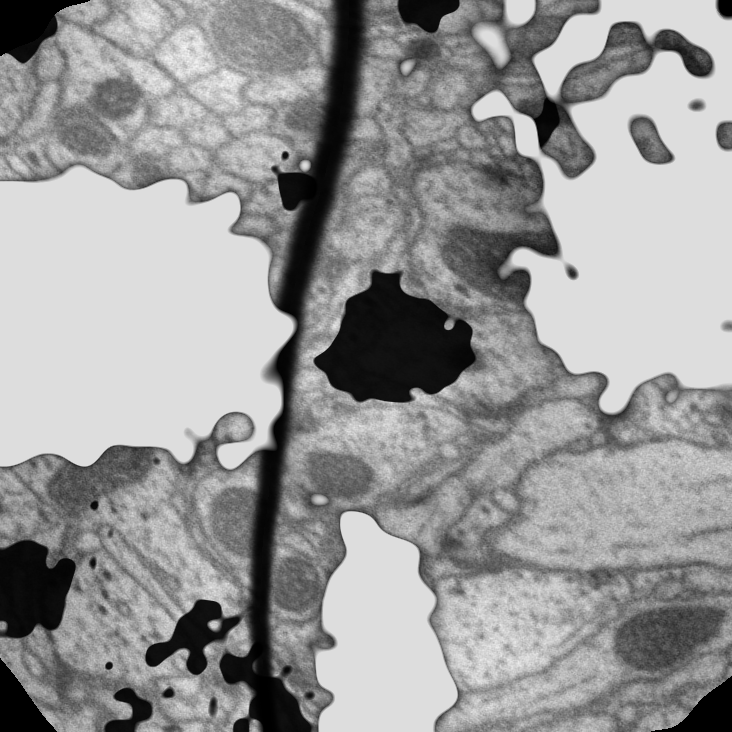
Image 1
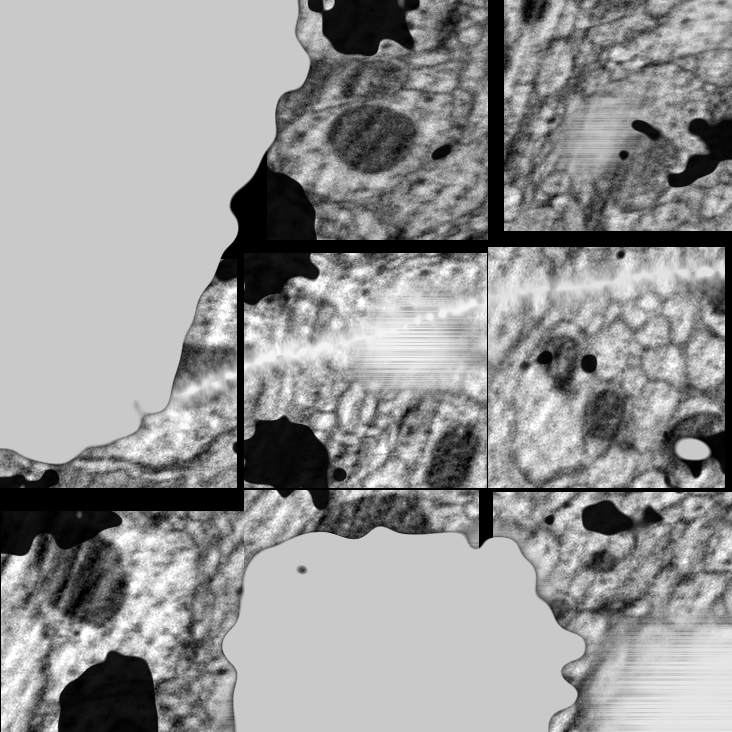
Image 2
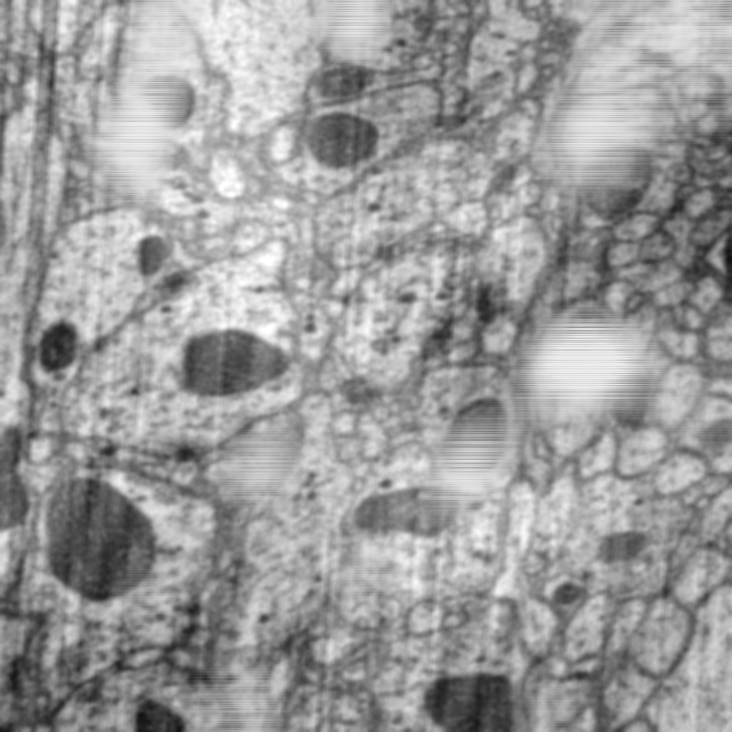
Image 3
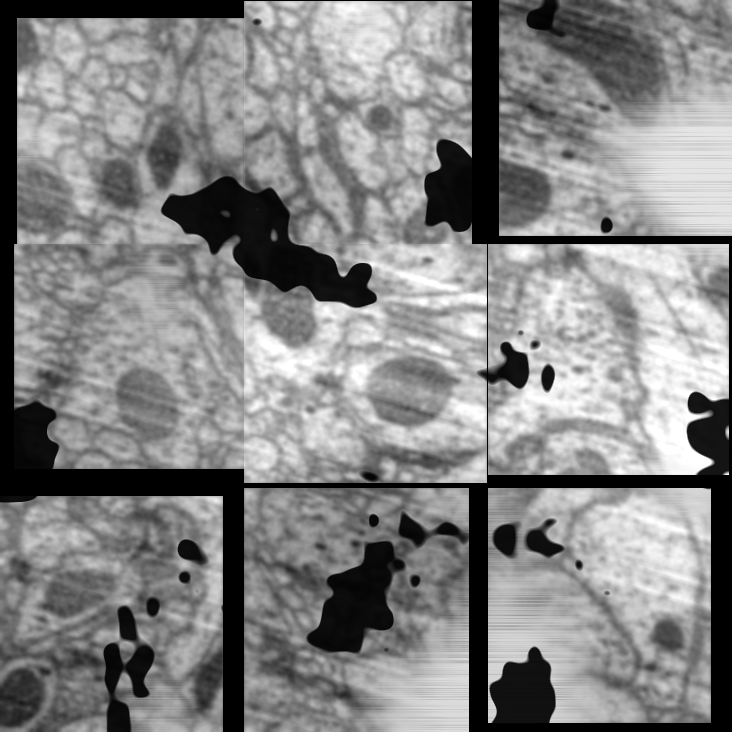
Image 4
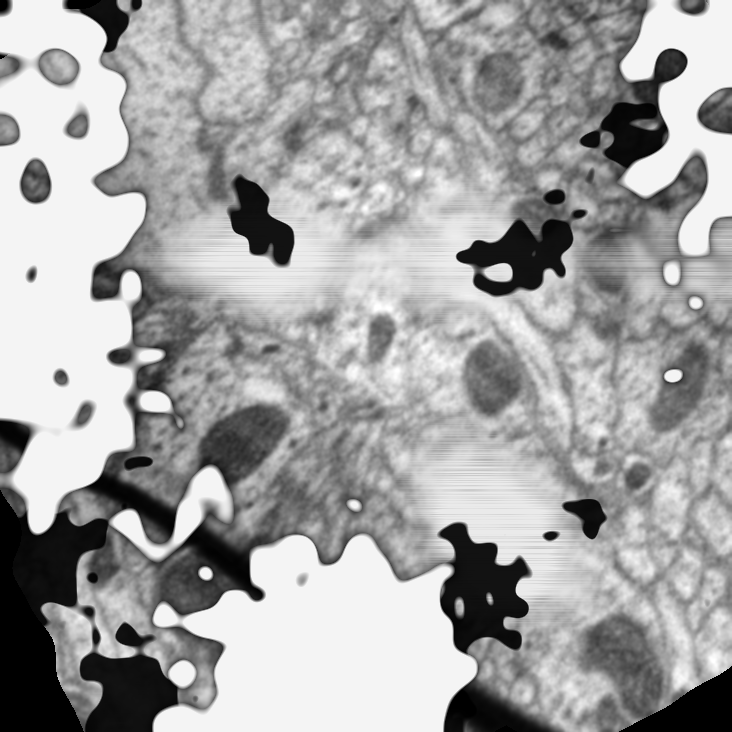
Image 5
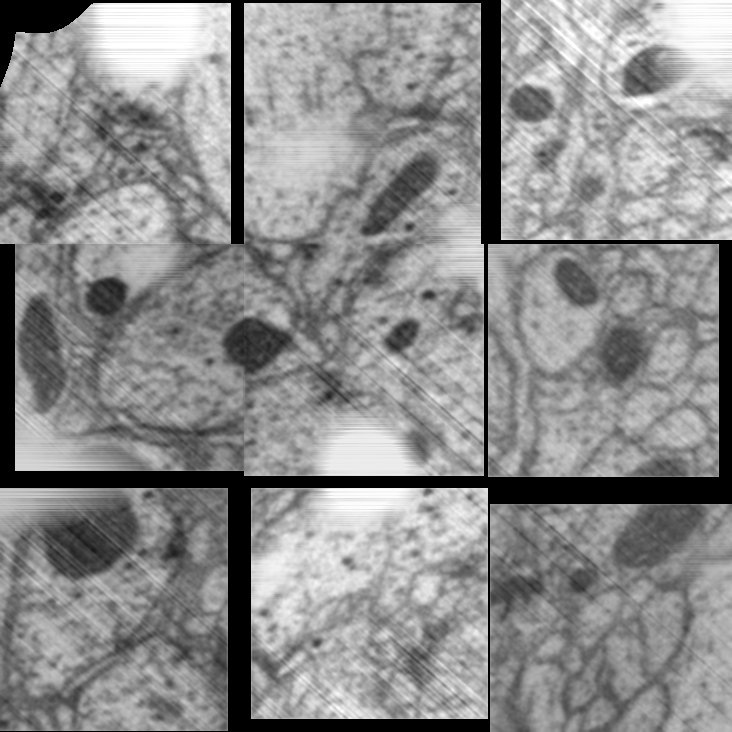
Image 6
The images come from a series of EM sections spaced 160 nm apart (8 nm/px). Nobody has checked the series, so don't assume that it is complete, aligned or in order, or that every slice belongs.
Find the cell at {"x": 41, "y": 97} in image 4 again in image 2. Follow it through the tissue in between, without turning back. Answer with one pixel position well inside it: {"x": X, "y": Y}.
{"x": 679, "y": 311}

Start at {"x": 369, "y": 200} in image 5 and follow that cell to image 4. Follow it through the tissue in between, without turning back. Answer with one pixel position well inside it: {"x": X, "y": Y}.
{"x": 260, "y": 453}

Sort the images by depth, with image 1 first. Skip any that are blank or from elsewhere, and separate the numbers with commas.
1, 4, 2, 3, 5, 6

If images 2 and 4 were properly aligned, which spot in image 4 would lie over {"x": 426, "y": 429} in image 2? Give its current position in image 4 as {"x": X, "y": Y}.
{"x": 267, "y": 658}

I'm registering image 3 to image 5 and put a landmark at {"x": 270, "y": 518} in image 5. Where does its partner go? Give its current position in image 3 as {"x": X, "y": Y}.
{"x": 239, "y": 438}

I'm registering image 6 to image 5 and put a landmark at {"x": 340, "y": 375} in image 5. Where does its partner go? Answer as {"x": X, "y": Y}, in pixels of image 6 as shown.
{"x": 349, "y": 341}

